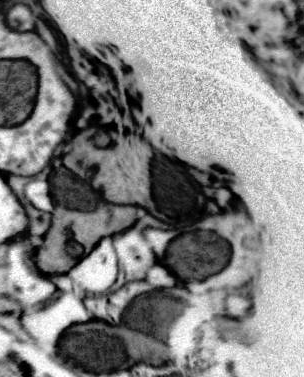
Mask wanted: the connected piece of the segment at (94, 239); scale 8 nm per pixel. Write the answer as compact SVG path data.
M101 203L97 205L93 211L71 211L65 207L55 207L53 211L53 221L51 221L51 229L47 231L47 235L43 237L43 245L37 249L35 253L35 263L39 267L41 273L45 275L53 275L53 263L63 265L59 269L69 271L75 263L77 257L73 255L73 251L67 251L67 243L73 239L83 247L81 255L87 255L95 249L95 245L107 237L107 235L115 235L115 233L123 233L129 227L133 227L137 221L137 207L133 205L113 205L113 203Z

